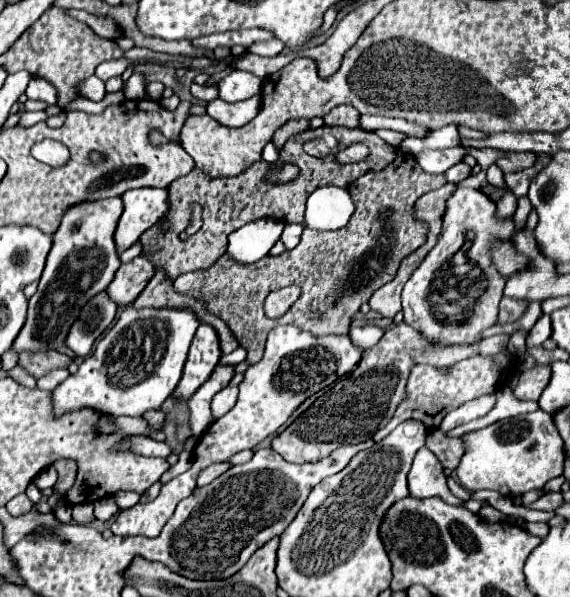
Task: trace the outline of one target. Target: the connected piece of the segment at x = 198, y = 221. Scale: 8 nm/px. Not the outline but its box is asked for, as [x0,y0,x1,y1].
[180,204,202,238]

